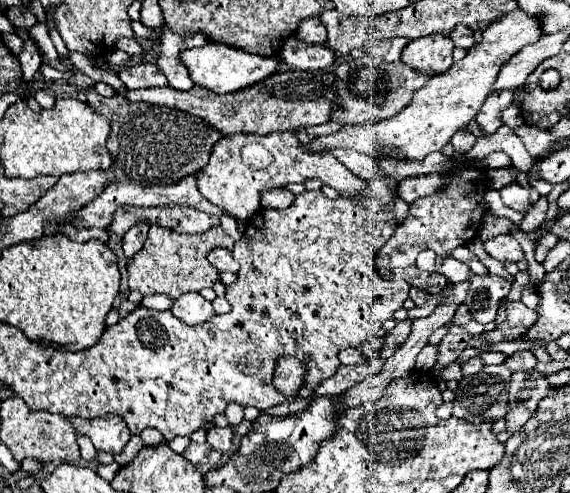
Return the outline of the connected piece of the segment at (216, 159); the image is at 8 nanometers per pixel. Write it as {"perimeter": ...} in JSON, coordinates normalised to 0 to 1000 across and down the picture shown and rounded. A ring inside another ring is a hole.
{"perimeter":[[[482,268],[482,272],[465,272],[465,276],[447,276],[447,272],[409,272],[402,280],[388,280],[370,308],[367,333],[356,341],[353,361],[346,365],[346,381],[349,389],[374,414],[381,414],[388,426],[409,434],[412,442],[423,446],[437,446],[451,422],[454,422],[454,394],[461,385],[475,385],[475,381],[493,381],[507,369],[521,369],[528,373],[539,361],[553,361],[563,365],[567,373],[577,373],[581,381],[588,381],[598,398],[612,398],[623,402],[626,410],[640,410],[647,402],[644,394],[644,369],[623,353],[616,353],[616,345],[609,345],[609,337],[602,337],[584,312],[570,308],[570,312],[539,312],[525,300],[525,284],[518,280],[514,268]],[[430,292],[461,292],[468,300],[468,292],[482,292],[482,312],[475,333],[468,341],[458,345],[444,345],[440,337],[426,333],[423,320],[423,304]]]}

